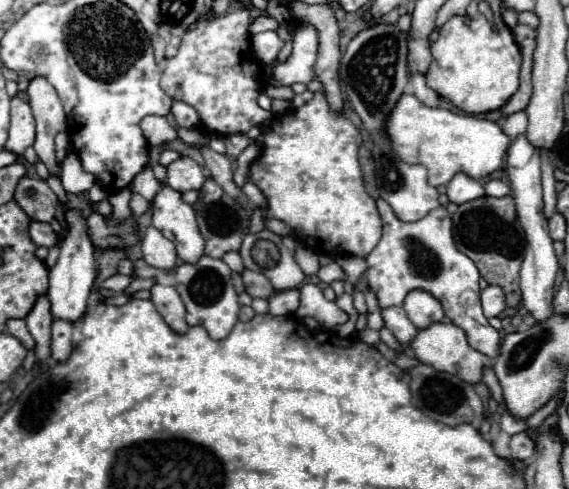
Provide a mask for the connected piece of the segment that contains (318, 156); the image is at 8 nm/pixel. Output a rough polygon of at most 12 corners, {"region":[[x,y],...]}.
{"region":[[317,92],[273,118],[249,178],[331,258],[381,238],[359,130]]}

